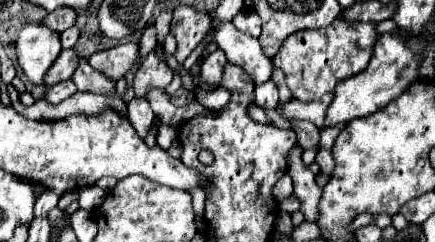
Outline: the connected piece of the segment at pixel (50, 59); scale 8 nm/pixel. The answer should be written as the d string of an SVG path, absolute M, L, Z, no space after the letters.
M28 23L16 41L16 55L24 75L34 85L44 85L44 77L60 55L58 33L42 23Z

